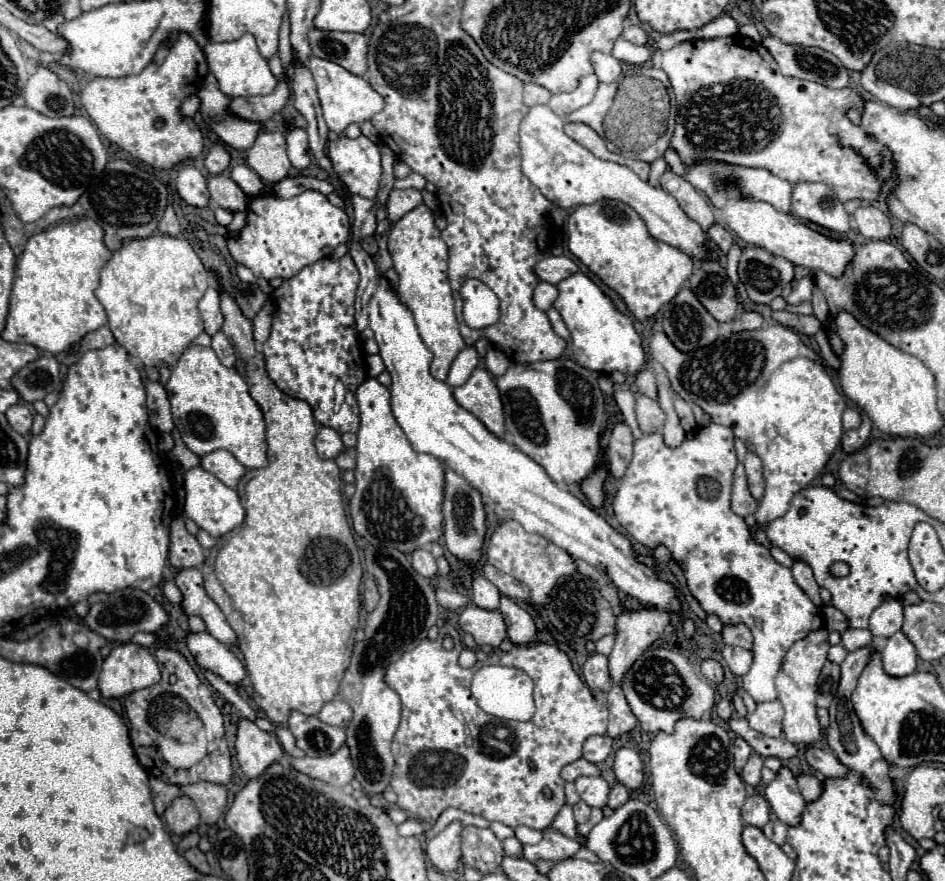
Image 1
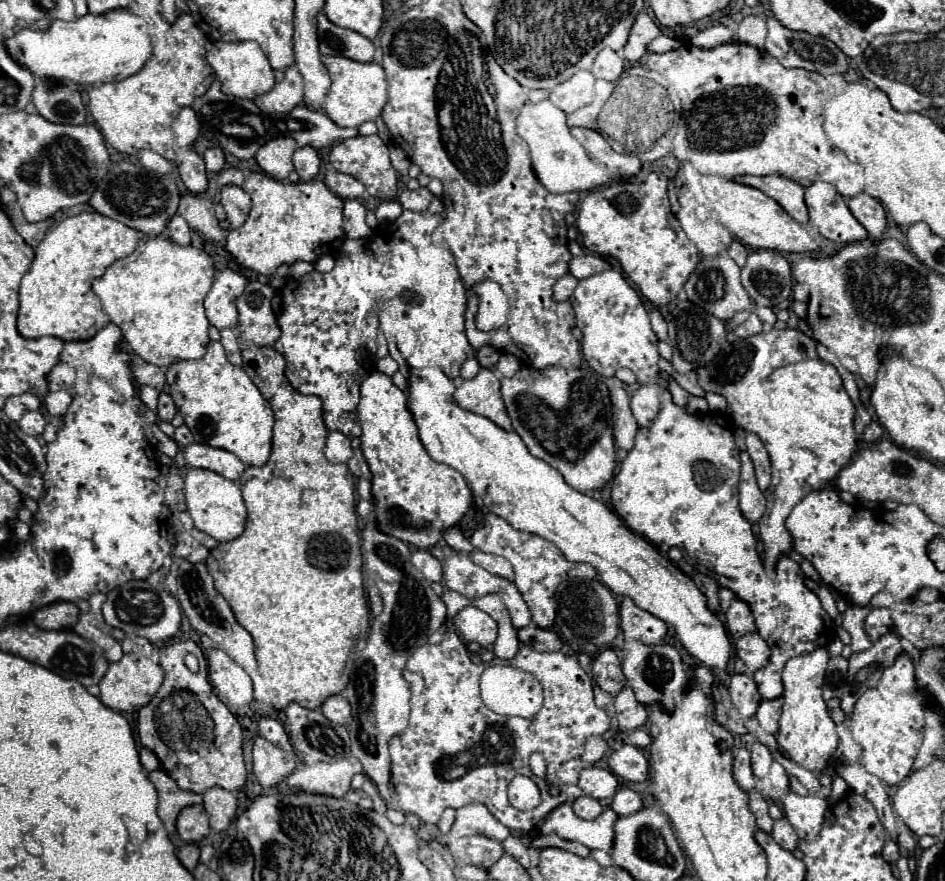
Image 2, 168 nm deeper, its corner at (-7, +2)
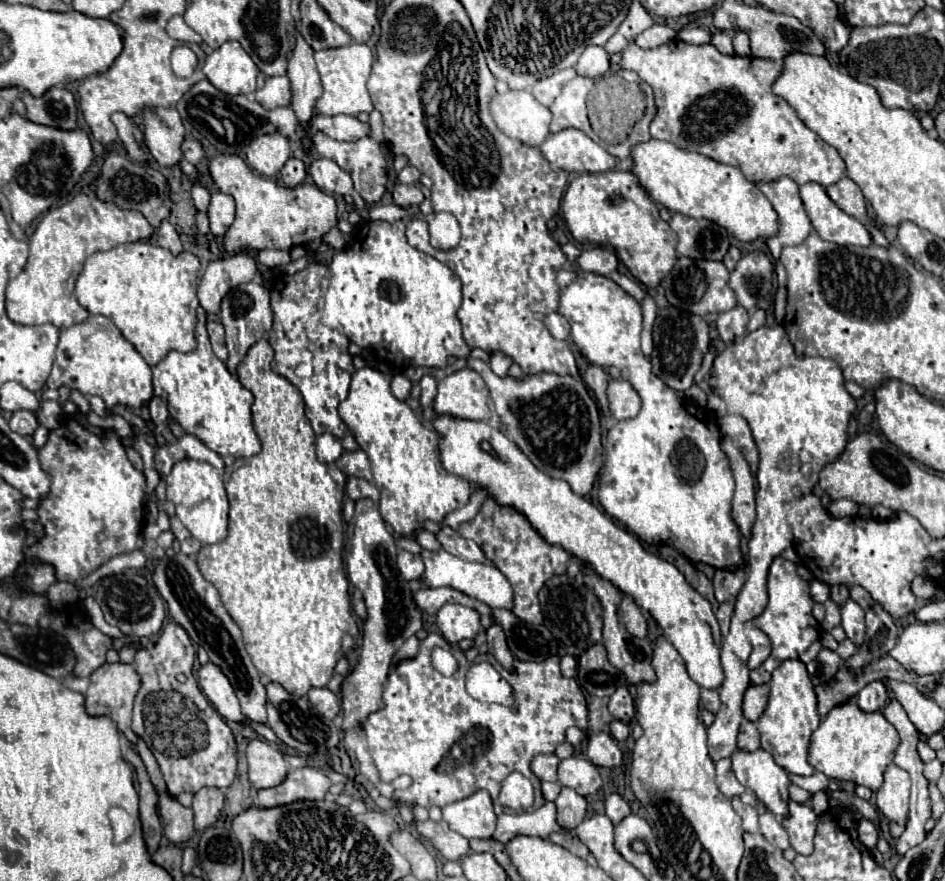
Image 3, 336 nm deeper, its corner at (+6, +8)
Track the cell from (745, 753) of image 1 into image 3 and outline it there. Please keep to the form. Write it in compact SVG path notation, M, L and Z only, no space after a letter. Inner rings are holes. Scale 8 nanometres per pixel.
M723 758L719 762L715 762L717 766L717 776L715 776L715 782L719 786L719 790L727 796L727 798L733 798L733 796L741 796L745 792L745 786L739 784L739 780L733 776L733 768L731 768L731 758Z

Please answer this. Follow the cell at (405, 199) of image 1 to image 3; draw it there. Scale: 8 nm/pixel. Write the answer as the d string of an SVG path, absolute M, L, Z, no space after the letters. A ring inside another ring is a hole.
M397 184L393 188L393 200L397 206L401 208L409 208L413 204L421 204L423 202L423 192L419 186L407 186L407 184Z

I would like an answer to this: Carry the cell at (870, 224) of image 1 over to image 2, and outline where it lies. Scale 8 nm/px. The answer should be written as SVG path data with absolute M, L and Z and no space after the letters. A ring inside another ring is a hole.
M858 194L848 200L848 206L850 206L850 212L854 214L854 218L868 230L870 236L880 238L886 232L886 228L888 228L886 210L876 198L872 198L868 194Z

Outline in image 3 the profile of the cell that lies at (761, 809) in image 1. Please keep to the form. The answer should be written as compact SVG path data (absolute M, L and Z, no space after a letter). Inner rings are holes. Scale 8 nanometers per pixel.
M737 796L731 798L731 802L733 802L735 812L743 818L743 830L745 830L745 832L757 832L757 830L759 830L759 824L757 824L757 816L759 816L759 812L757 812L753 806L743 804Z

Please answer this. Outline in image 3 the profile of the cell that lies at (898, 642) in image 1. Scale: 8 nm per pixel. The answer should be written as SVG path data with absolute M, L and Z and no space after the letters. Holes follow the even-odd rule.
M875 680L869 682L865 688L861 688L861 692L857 694L857 706L865 712L873 712L879 708L885 708L889 700L889 692L887 692L887 684L883 680Z

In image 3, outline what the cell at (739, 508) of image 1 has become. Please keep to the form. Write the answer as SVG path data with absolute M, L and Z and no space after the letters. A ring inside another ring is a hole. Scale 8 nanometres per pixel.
M723 436L721 448L727 454L735 478L735 494L731 502L731 516L735 524L739 526L741 534L749 538L751 526L755 520L755 480L751 476L749 464L745 462L741 450L729 440L729 436Z

